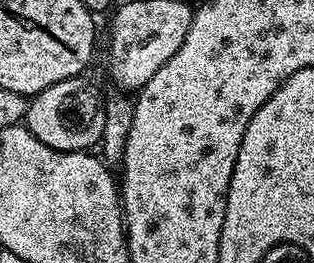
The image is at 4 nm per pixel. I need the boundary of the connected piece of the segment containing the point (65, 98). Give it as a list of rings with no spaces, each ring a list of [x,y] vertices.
[[[73,76],[29,97],[24,125],[52,150],[85,152],[93,149],[101,141],[105,113],[104,96],[98,93],[97,86],[89,84],[82,76]]]

